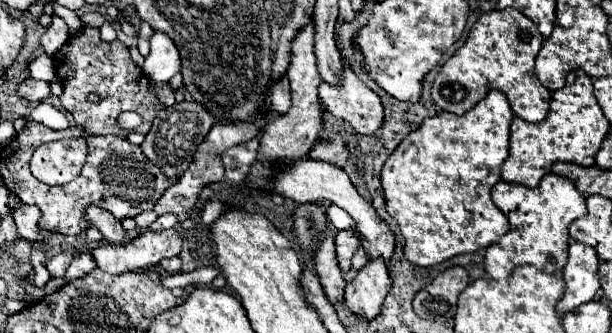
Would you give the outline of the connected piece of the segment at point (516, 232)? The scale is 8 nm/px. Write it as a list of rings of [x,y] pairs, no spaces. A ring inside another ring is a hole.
[[[547,174],[541,178],[539,186],[525,188],[519,184],[497,182],[491,190],[495,206],[507,216],[509,232],[501,236],[499,242],[492,244],[485,252],[485,272],[495,278],[507,278],[513,268],[531,264],[547,274],[561,272],[567,262],[569,246],[569,224],[577,218],[587,216],[585,198],[577,192],[575,184],[567,178]]]

